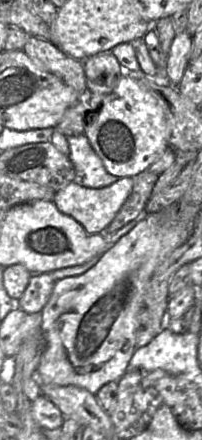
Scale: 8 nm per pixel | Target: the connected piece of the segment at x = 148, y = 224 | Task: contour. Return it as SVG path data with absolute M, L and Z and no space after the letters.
M164 212L144 213L137 225L105 251L94 267L84 274L55 282L51 297L40 312L46 347L37 368L39 384L74 385L96 395L102 386L118 382L128 372L129 362L137 349L137 321L139 313L145 307L147 285L155 269L171 254L164 249L159 237Z

